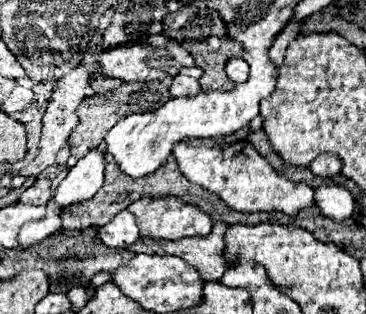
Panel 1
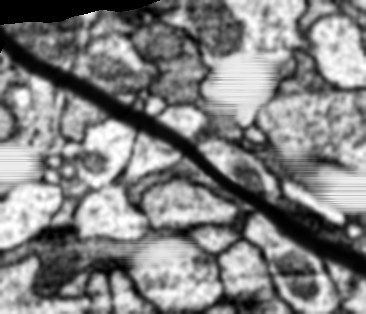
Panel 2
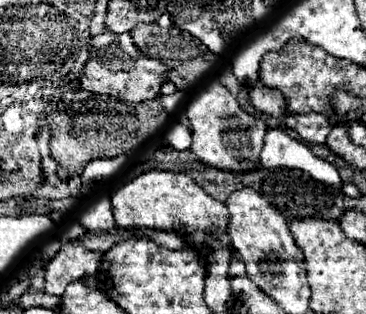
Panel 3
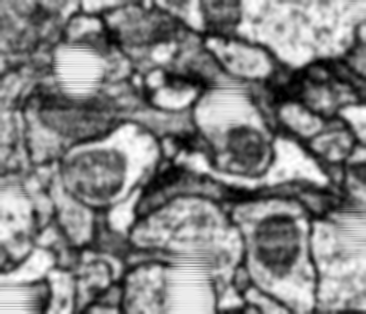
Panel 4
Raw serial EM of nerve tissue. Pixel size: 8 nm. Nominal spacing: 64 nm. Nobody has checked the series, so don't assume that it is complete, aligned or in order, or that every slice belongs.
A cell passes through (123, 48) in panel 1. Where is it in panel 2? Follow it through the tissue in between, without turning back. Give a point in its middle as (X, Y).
(107, 72)

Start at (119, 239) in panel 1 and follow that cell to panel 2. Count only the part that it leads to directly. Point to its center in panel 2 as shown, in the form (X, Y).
(107, 215)

